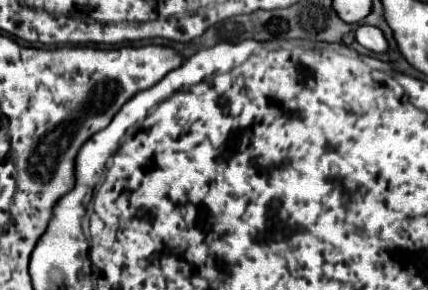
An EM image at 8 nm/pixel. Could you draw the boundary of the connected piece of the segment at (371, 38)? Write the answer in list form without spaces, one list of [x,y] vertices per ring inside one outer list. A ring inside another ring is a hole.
[[[361,25],[357,31],[355,31],[355,41],[359,45],[363,45],[365,49],[373,51],[373,53],[383,53],[387,49],[387,41],[381,33],[381,29],[377,27],[371,27],[371,25]]]

